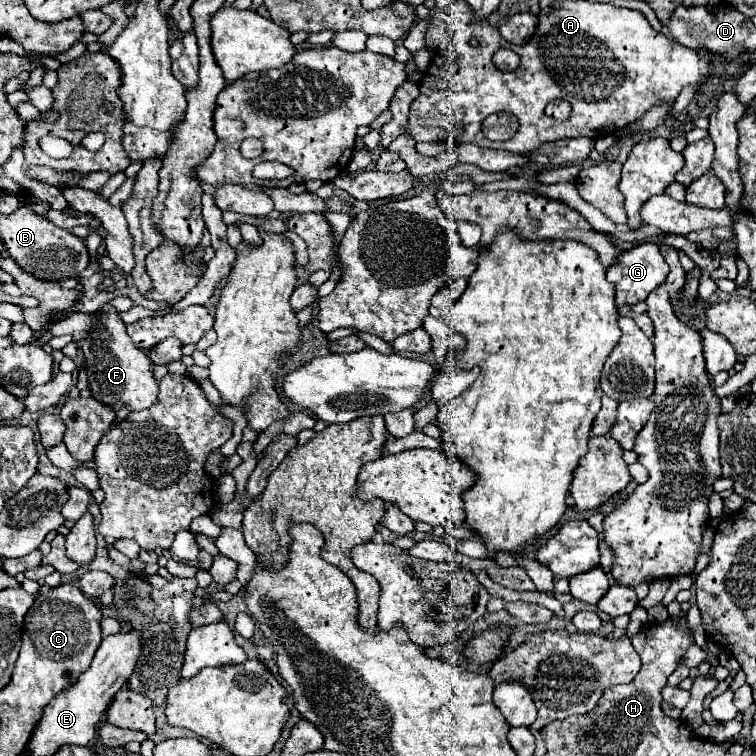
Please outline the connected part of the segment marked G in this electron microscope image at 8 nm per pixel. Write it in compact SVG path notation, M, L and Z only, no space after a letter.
M652 241L634 245L628 251L620 251L614 265L606 271L606 279L616 287L616 303L644 301L662 279L668 275L668 265L660 253L660 247Z

